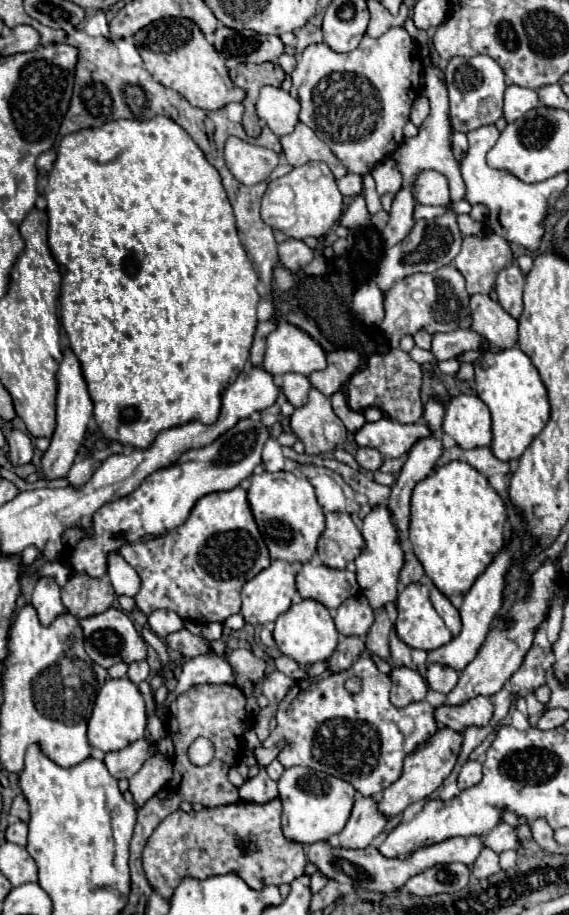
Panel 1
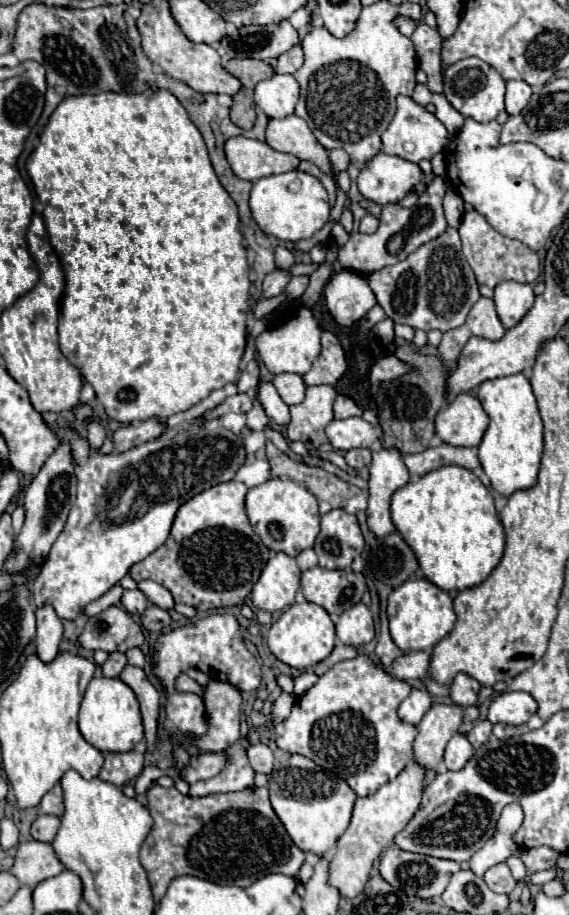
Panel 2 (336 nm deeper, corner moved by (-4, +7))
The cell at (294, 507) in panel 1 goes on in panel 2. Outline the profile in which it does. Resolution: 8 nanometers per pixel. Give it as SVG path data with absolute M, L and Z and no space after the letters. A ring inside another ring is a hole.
M274 477L258 487L252 487L246 495L246 513L264 545L272 551L282 551L290 557L296 557L302 549L312 547L320 531L320 513L316 497L304 485L290 479Z

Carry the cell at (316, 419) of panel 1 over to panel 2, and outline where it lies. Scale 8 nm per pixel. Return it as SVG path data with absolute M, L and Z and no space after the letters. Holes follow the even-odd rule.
M316 385L306 389L306 399L290 407L292 421L288 423L288 439L302 441L308 449L318 449L326 443L326 425L334 419L332 403L336 389L330 385Z

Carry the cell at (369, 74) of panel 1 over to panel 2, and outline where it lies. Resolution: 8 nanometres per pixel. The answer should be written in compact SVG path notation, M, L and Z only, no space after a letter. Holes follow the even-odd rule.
M378 1L362 9L356 29L344 39L332 37L324 27L314 27L302 39L306 61L294 73L300 83L296 115L308 123L326 149L344 149L352 165L358 167L382 151L380 137L394 119L396 97L410 97L416 87L416 51L412 41L394 25L396 17L420 21L422 9L418 3L390 5Z

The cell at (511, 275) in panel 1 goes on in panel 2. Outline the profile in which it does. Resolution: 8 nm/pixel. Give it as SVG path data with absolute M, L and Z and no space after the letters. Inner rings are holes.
M502 281L494 289L494 303L500 321L504 323L506 329L510 329L532 307L534 303L532 285L522 285L518 281Z

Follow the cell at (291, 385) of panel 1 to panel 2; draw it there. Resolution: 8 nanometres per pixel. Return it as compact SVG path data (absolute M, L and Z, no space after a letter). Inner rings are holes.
M280 373L274 377L274 387L278 389L282 401L286 405L298 405L302 403L302 397L304 397L304 391L306 391L306 383L300 375L296 373Z

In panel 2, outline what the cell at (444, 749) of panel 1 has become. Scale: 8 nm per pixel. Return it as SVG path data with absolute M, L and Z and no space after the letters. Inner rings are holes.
M412 761L394 781L388 781L368 797L356 799L352 821L346 833L338 839L336 849L330 853L330 885L334 885L342 897L352 899L364 889L370 877L370 869L374 861L380 857L382 849L394 843L394 835L402 831L418 811L424 791L424 779L426 779L426 769L422 769L422 765Z

